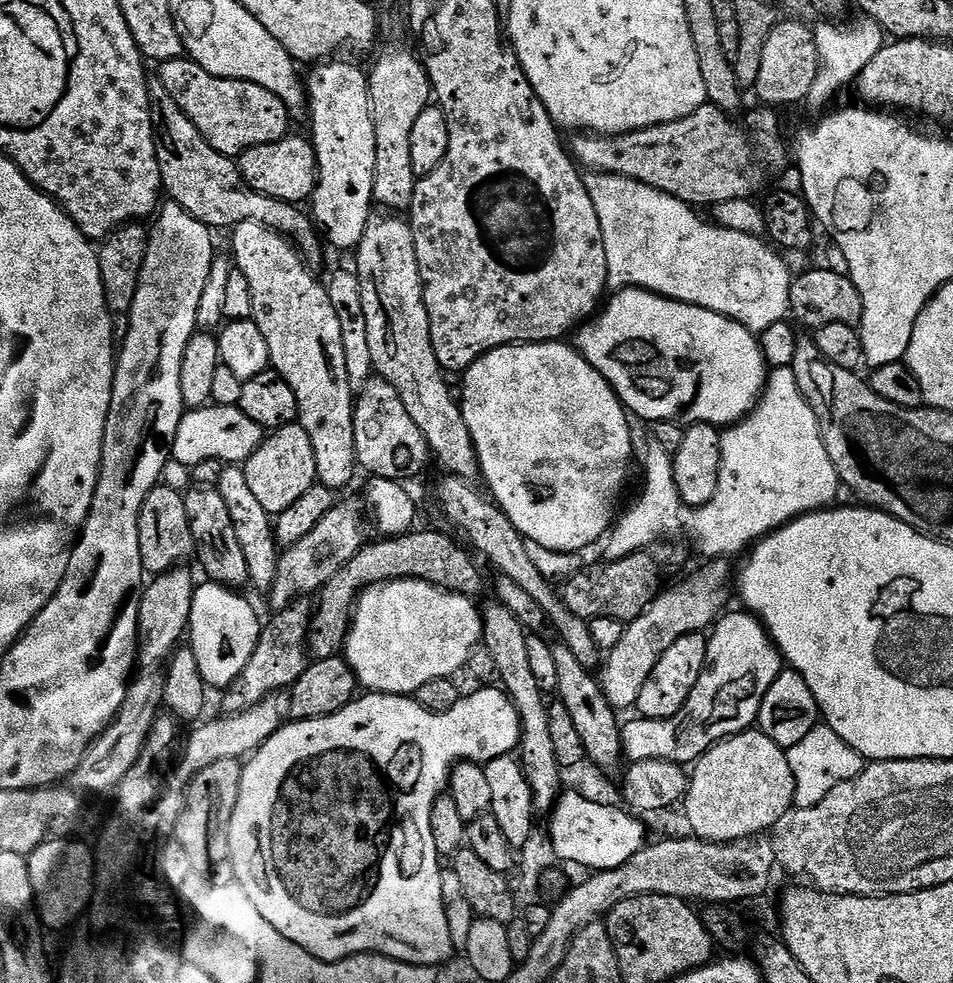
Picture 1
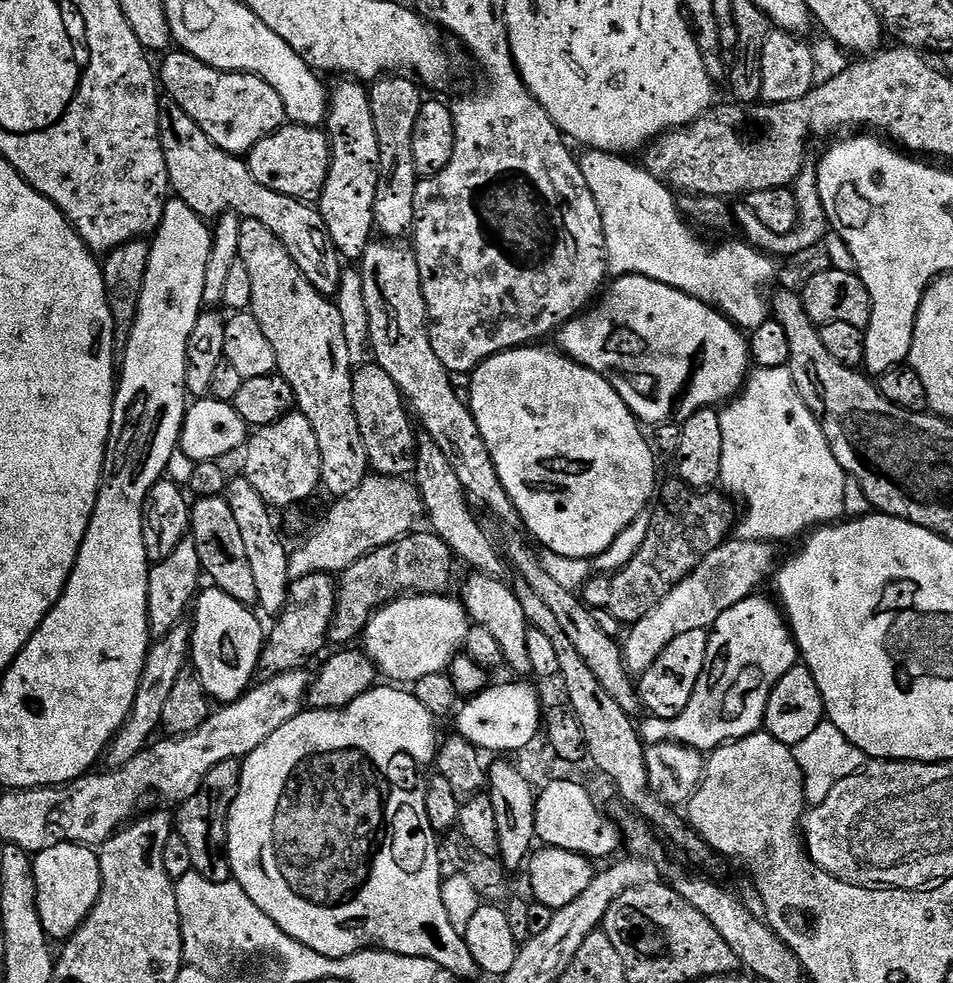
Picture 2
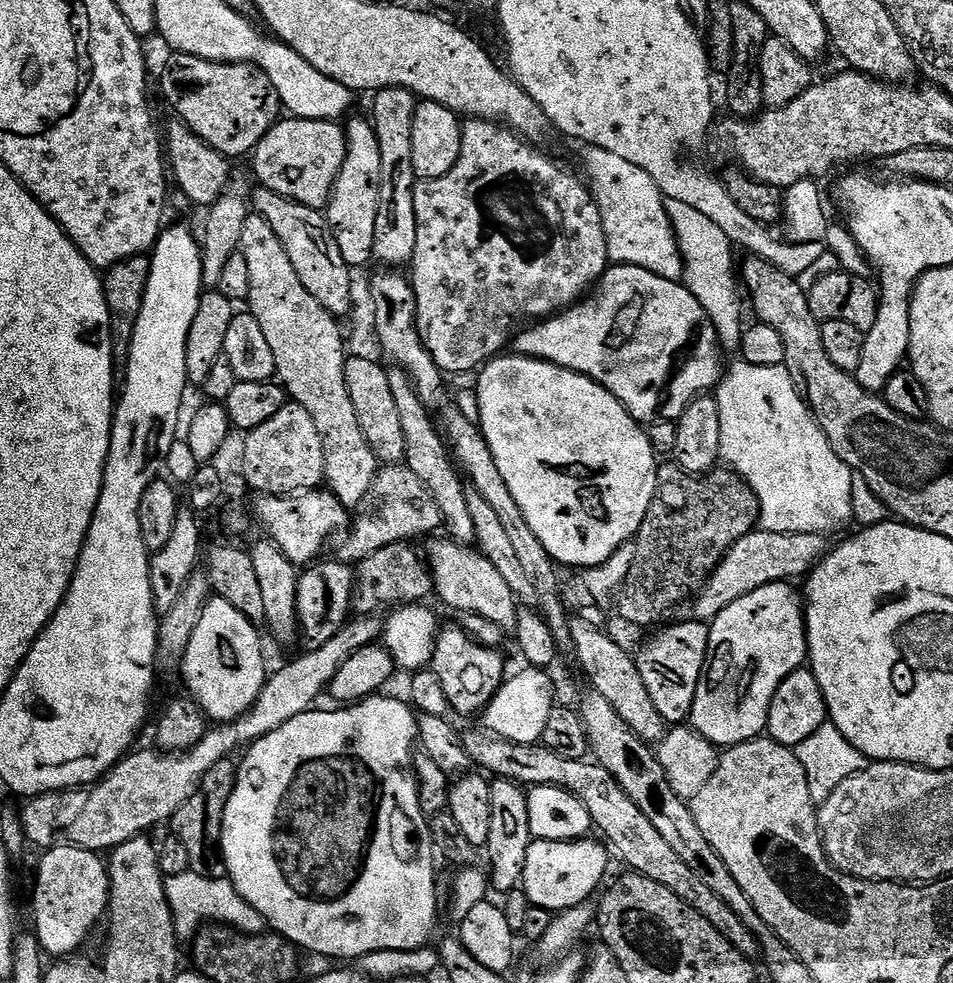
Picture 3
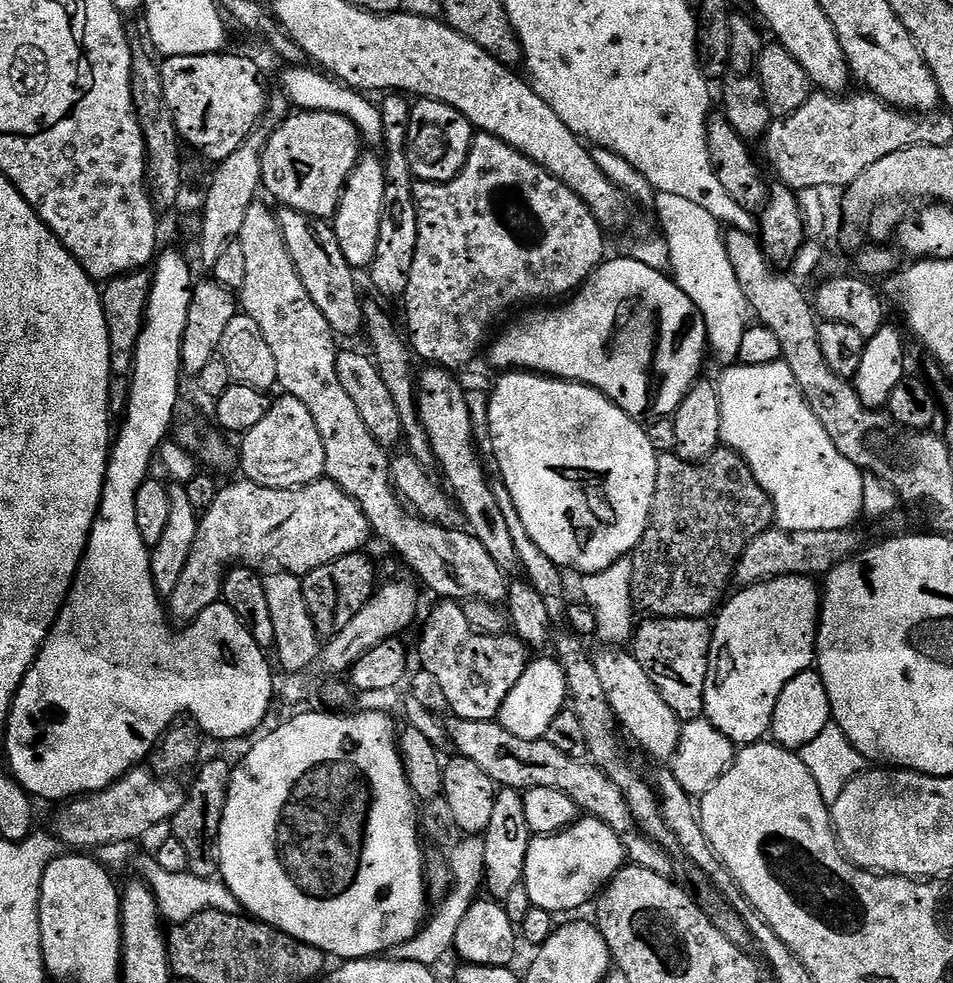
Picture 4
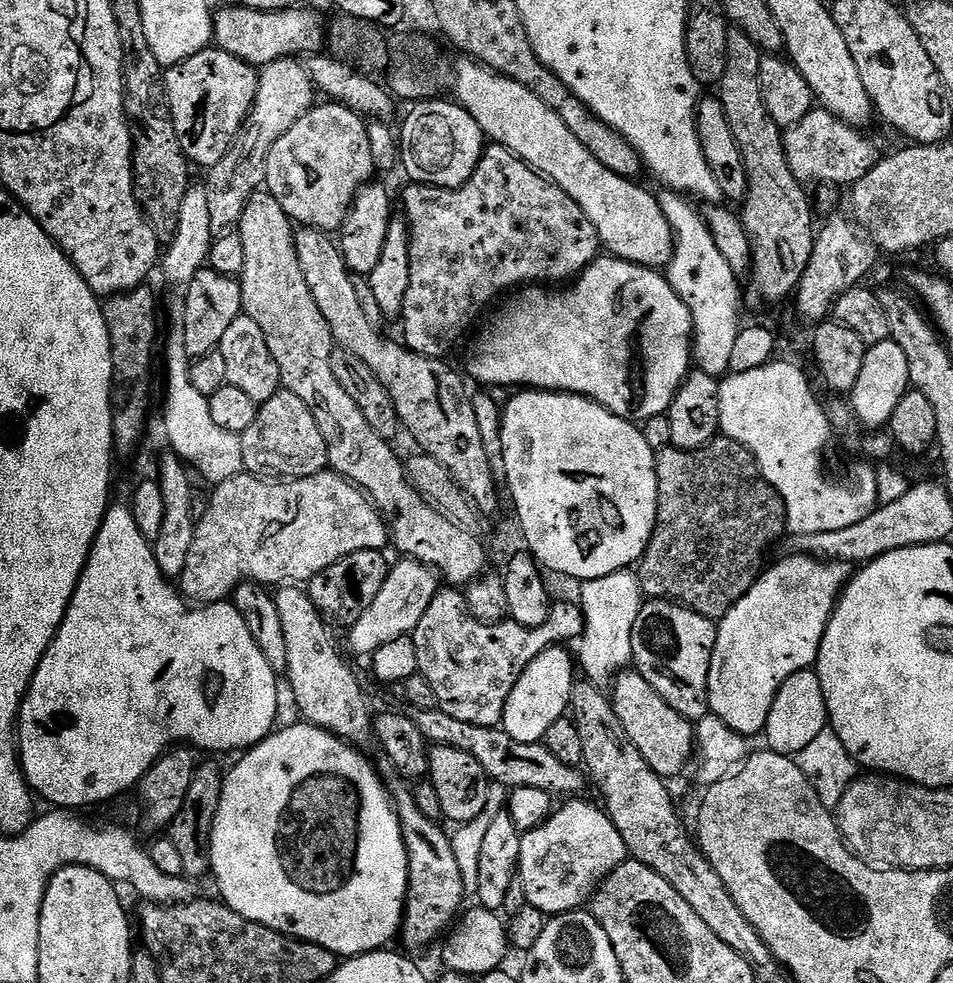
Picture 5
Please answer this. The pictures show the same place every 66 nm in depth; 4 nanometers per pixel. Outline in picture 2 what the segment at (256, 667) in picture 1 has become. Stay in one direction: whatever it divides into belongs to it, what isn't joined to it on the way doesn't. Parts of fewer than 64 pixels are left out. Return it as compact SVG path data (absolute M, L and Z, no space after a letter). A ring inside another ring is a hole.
M329 573L310 574L293 580L288 586L286 606L275 617L276 624L266 636L264 651L260 654L259 671L265 677L283 672L298 672L307 669L308 663L329 643L328 631L336 613L336 590L338 584Z

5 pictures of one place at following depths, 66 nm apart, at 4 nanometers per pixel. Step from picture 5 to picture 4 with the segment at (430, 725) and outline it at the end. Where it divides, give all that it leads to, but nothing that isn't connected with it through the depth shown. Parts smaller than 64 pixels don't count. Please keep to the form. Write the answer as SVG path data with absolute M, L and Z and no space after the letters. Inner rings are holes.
M449 717L445 721L449 743L457 755L469 758L478 764L499 787L515 788L525 792L530 789L552 789L566 793L577 809L589 816L606 822L623 839L627 859L638 868L653 870L654 874L671 877L672 860L659 844L636 831L636 825L623 793L599 767L586 760L576 760L555 749L545 740L517 738L499 721L458 719ZM632 831L627 836L627 833Z

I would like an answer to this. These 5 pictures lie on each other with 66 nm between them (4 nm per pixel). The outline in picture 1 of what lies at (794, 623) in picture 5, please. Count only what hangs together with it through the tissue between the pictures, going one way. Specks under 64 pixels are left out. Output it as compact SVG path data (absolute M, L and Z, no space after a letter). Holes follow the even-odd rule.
M729 611L715 621L708 636L708 661L704 663L702 674L694 690L690 690L690 698L686 698L682 710L670 718L651 720L649 716L640 716L626 724L626 756L629 756L629 761L670 760L692 766L703 752L710 750L719 740L749 731L759 721L762 702L782 671L782 655L768 628L753 613L739 611Z

